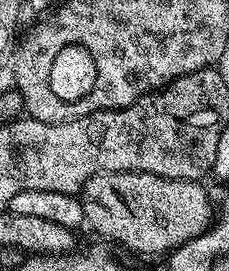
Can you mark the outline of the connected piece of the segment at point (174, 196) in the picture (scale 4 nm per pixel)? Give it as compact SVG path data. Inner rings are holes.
M98 172L82 188L83 220L96 232L140 255L173 252L188 239L199 237L212 221L202 185L195 181L168 180L142 172Z

